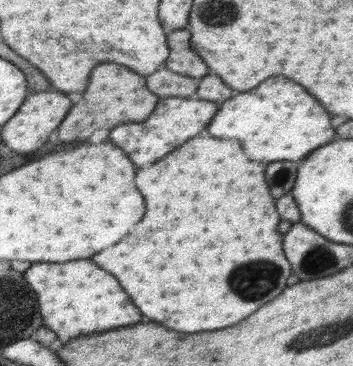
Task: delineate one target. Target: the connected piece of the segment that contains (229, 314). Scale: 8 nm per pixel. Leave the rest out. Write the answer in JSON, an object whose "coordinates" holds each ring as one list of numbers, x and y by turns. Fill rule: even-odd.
{"coordinates":[[196,136,188,142,184,142,184,146,176,148,172,154,166,154,164,158,160,158,160,162,154,162,152,166,140,168,136,172,136,188,142,192,142,196,146,200,146,214,122,242,114,244,112,248,102,250,100,254,94,254,90,260,118,278,118,282,130,294,134,306,138,306,138,310,144,316,148,316,148,320,160,322,166,328,180,330,180,332,202,332,202,330,226,328,226,326,232,326,232,324,244,320,246,316,250,316,261,306,267,305,270,300,278,297,287,287,286,281,292,274,291,265,282,248,282,234,278,234,278,230,276,230,276,226,280,224,280,216,276,214,274,198,270,196,268,184,264,182,264,170,266,170,266,164,258,164,258,162,244,158,244,150,242,150,240,142,212,138,212,136,208,136,208,138]]}

